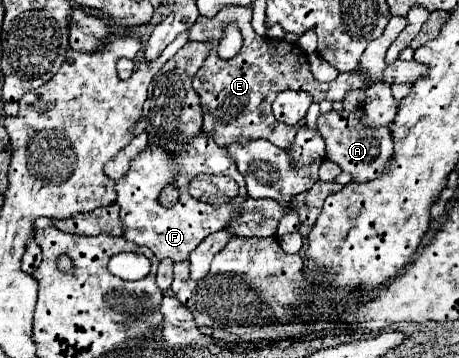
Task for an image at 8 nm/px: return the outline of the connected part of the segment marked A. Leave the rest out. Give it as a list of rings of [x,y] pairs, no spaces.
[[[358,108],[352,112],[330,110],[328,114],[318,116],[318,132],[326,142],[326,158],[338,164],[344,172],[352,174],[354,182],[366,182],[366,180],[378,178],[392,154],[390,130],[386,126],[364,128],[360,122],[362,116],[364,116],[364,108]]]

